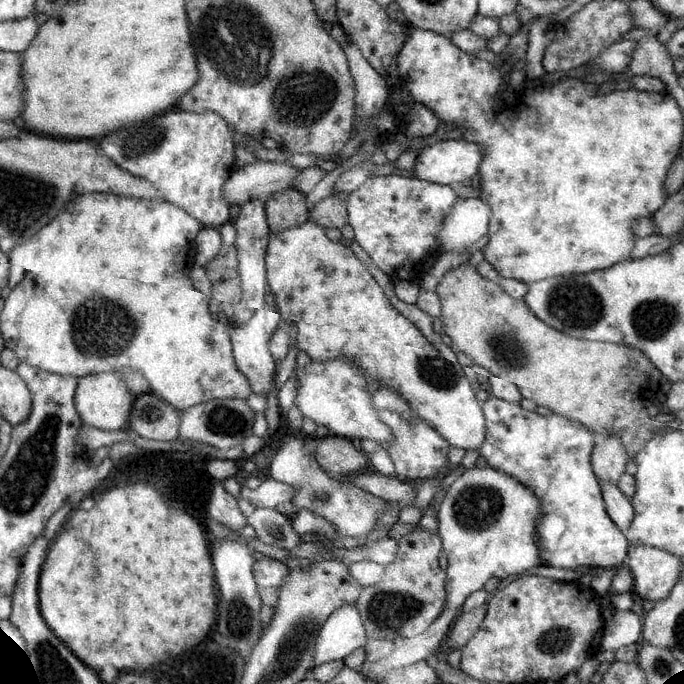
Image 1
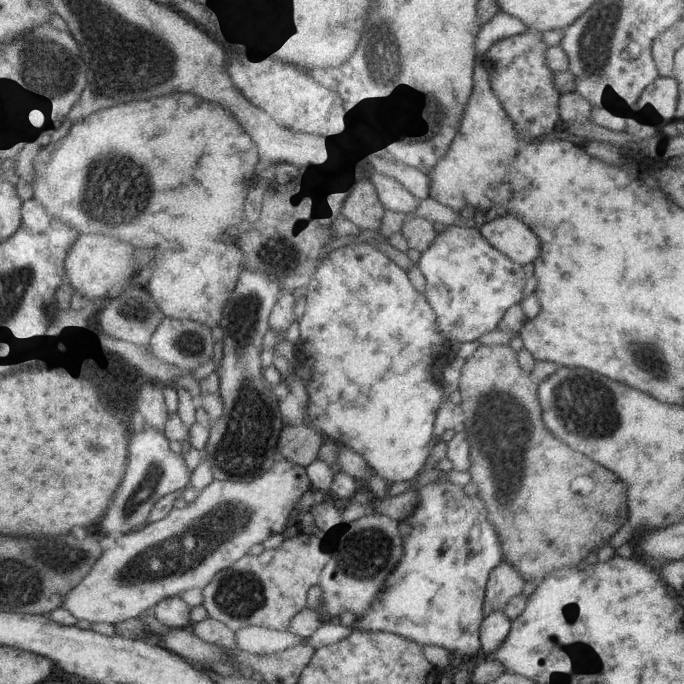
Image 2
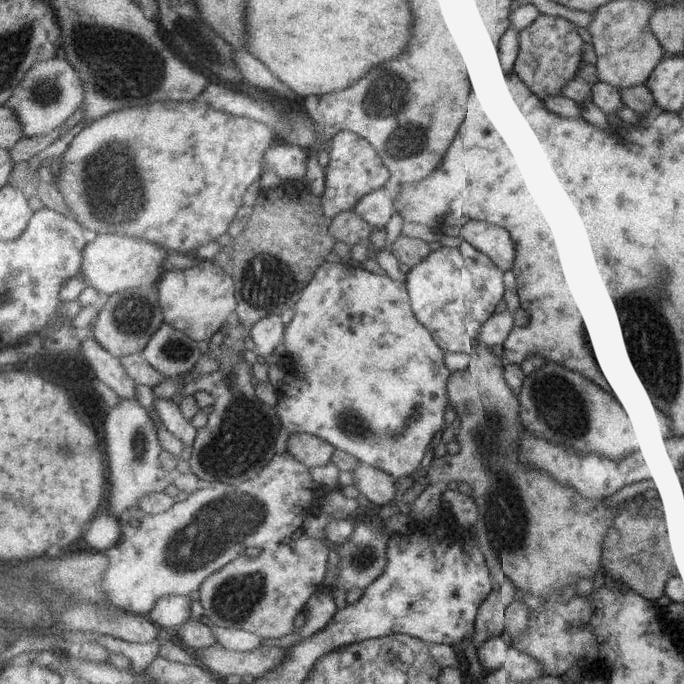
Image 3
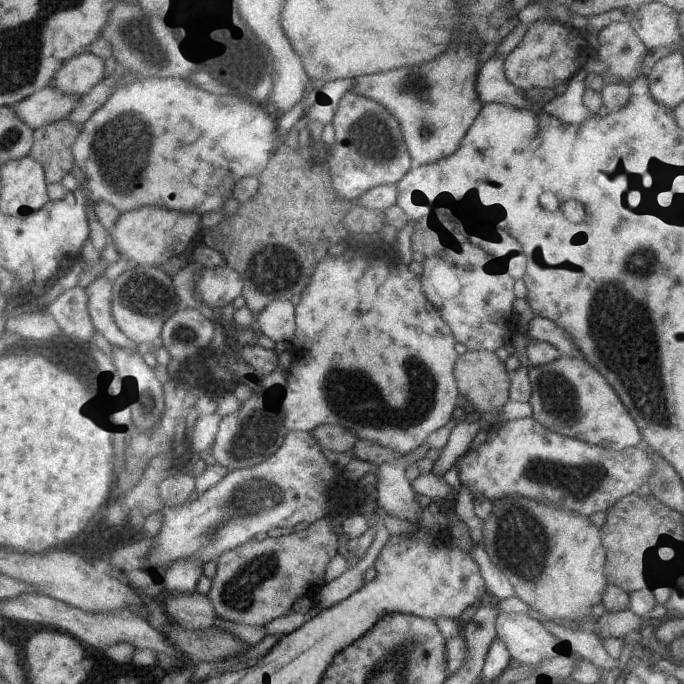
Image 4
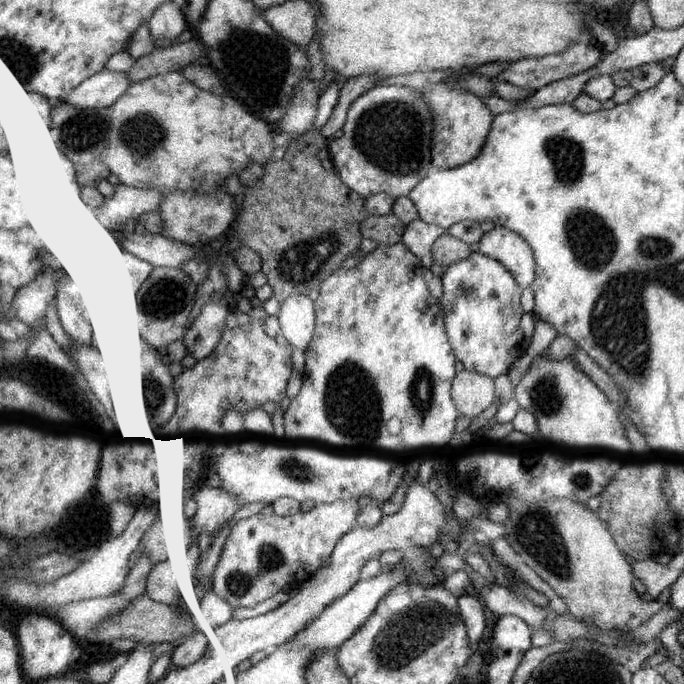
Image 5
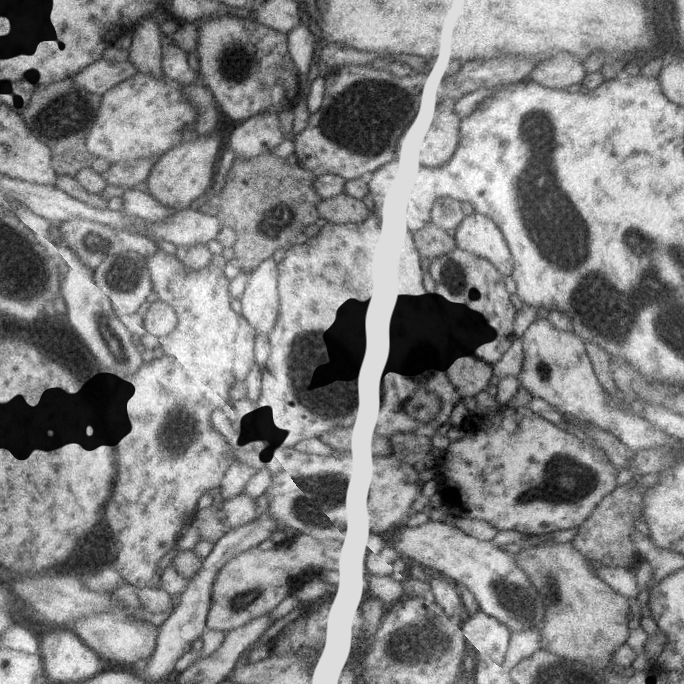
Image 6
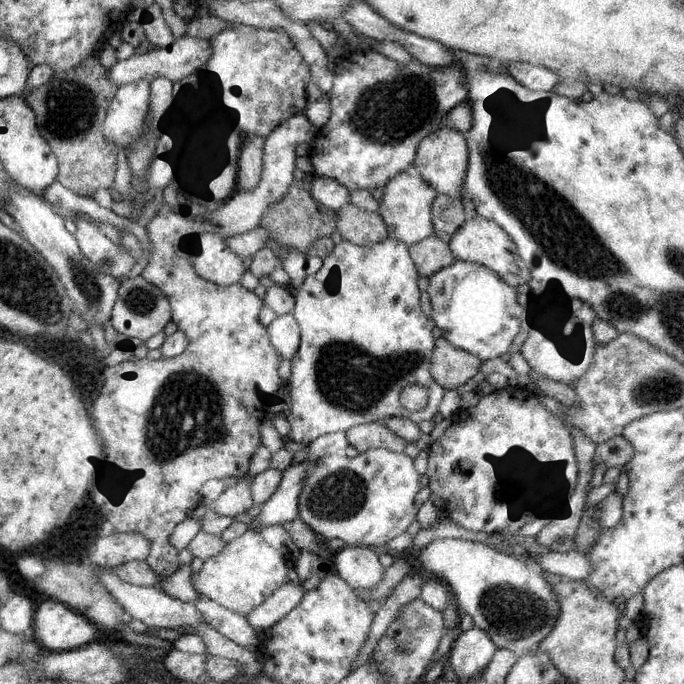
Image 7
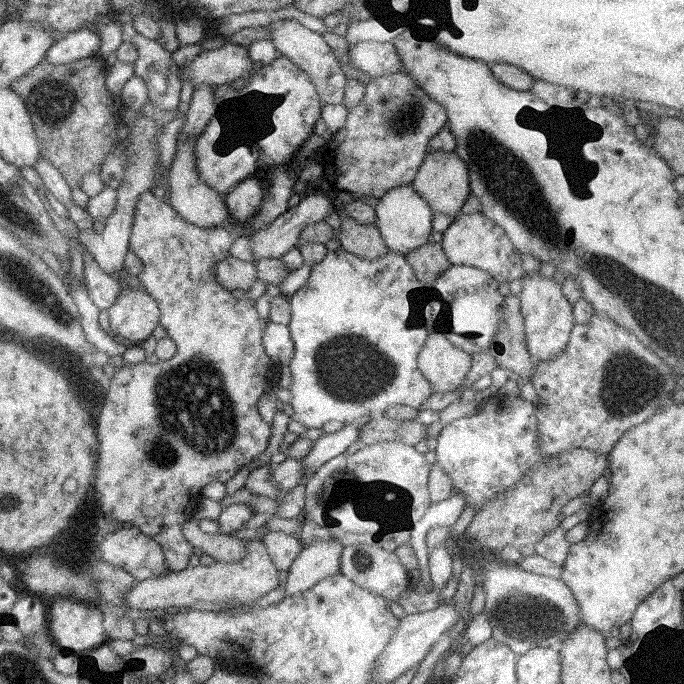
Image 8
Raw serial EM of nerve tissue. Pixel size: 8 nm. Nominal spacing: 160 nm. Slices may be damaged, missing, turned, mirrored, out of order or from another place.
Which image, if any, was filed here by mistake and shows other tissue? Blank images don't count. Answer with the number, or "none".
none

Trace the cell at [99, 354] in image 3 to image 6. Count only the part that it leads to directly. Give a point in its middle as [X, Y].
[95, 243]

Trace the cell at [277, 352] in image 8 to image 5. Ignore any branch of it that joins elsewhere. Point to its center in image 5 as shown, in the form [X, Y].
[297, 320]

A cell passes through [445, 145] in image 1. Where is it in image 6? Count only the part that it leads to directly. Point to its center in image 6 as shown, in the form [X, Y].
[475, 233]

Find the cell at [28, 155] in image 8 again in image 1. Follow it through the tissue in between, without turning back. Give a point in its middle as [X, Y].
[8, 388]

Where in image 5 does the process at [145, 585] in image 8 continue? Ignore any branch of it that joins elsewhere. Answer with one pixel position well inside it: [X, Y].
[260, 556]

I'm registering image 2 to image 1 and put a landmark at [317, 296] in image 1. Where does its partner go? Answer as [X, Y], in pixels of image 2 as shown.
[358, 294]

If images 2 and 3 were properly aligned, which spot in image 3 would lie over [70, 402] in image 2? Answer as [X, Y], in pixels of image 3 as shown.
[47, 404]

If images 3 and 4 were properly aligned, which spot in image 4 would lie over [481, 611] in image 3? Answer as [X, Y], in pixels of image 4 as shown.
[487, 600]

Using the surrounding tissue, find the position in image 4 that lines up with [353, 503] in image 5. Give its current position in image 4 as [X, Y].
[347, 524]

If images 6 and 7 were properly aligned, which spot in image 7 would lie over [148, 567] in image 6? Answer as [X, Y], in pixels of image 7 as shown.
[144, 547]

